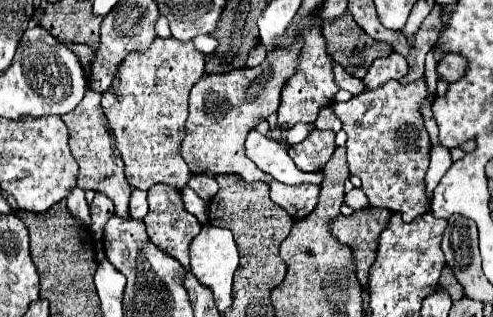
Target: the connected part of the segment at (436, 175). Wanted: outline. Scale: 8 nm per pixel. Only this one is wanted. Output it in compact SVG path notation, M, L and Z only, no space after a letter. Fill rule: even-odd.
M432 147L430 151L430 167L426 171L426 197L428 201L432 201L432 193L440 181L440 177L450 169L452 165L452 159L450 159L450 151L448 149L438 149L438 147Z

